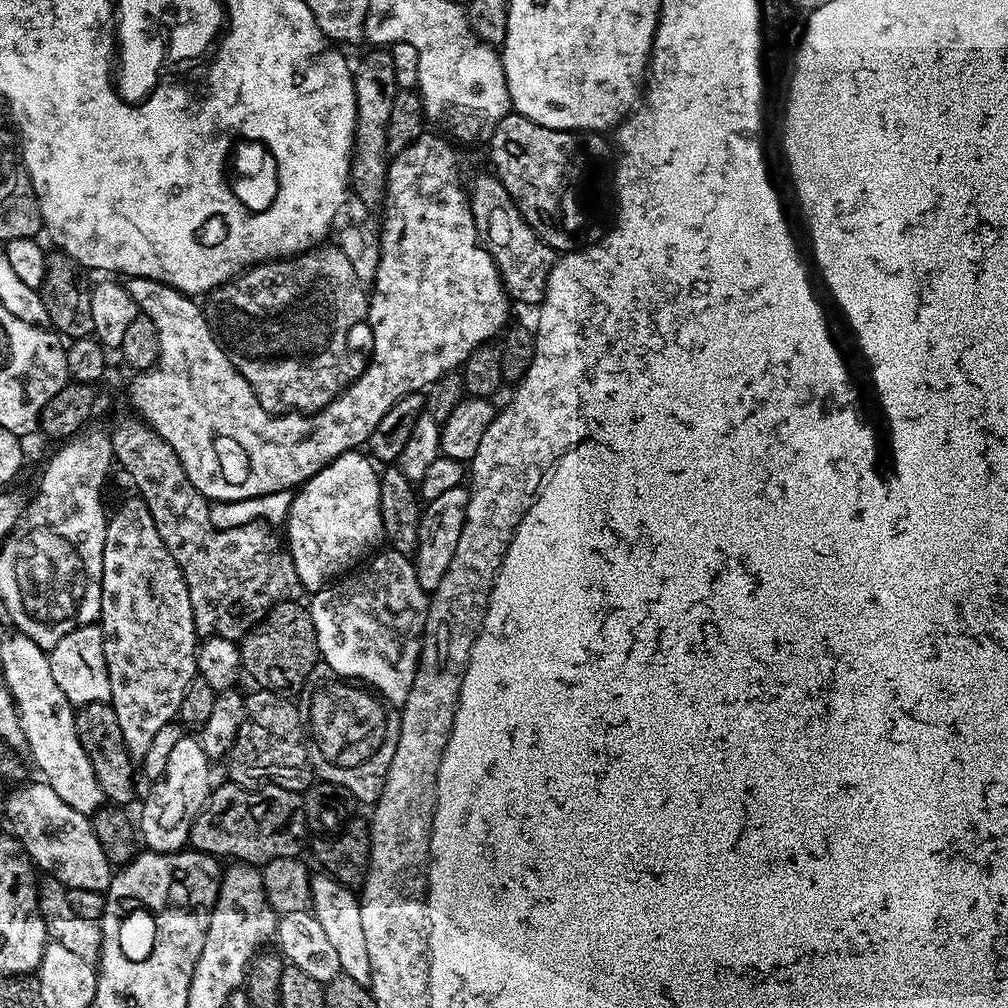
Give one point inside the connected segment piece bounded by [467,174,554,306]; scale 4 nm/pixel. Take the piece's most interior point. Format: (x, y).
(523, 258)

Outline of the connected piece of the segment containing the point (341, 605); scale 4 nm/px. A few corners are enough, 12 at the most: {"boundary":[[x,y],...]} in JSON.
{"boundary":[[377,551],[310,611],[328,672],[402,706],[430,596]]}

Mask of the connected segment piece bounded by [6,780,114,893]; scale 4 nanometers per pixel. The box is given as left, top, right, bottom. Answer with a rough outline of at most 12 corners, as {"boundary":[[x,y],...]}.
{"boundary":[[37,780],[6,802],[11,833],[67,889],[114,868],[91,819]]}

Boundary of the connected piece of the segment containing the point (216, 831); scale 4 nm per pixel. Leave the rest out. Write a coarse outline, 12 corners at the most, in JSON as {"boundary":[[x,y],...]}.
{"boundary":[[229,780],[192,823],[195,851],[250,866],[302,854],[299,791]]}

